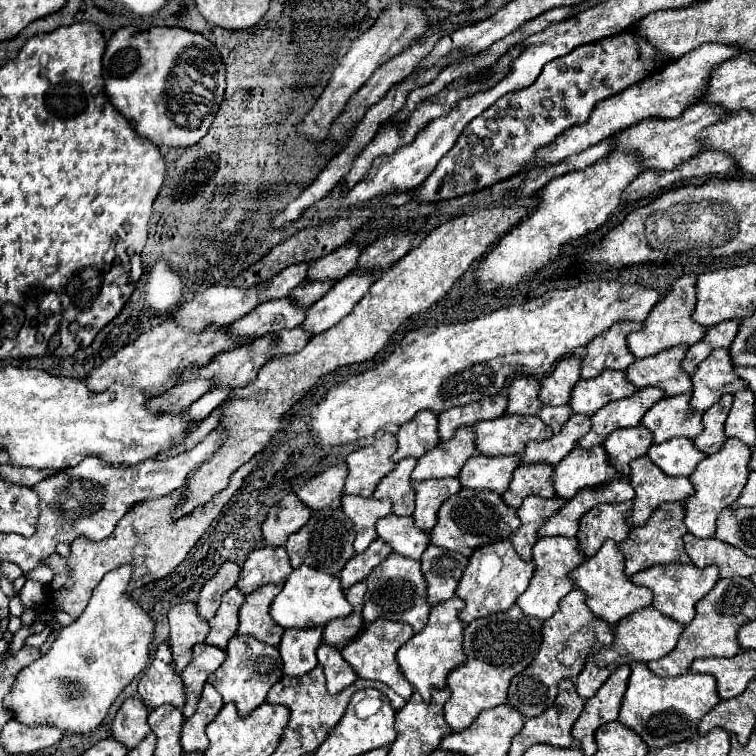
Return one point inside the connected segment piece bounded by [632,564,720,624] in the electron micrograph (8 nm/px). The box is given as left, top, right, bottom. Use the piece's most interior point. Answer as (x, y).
(677, 587)

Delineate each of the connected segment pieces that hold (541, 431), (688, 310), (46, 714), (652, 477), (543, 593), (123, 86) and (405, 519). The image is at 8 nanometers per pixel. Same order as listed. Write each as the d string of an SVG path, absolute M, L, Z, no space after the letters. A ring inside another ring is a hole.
M504 414L494 420L474 424L476 448L480 454L522 454L530 440L552 438L554 432L536 416L510 416Z
M682 276L682 278L678 278L672 284L670 292L648 314L648 318L644 320L644 328L638 330L638 332L632 332L628 336L628 348L630 348L630 352L636 358L646 358L650 354L654 356L660 350L674 348L674 346L680 346L680 344L692 346L692 344L696 344L698 340L704 338L706 328L692 320L692 312L694 312L694 306L696 306L696 288L694 288L694 284L696 284L694 276Z
M128 564L108 572L96 586L80 618L58 632L48 654L20 670L10 694L4 698L4 708L12 712L14 720L26 726L54 726L66 734L88 734L102 724L118 694L144 670L154 632L150 616L146 616L146 612L130 598L130 594L126 594L130 576L132 568Z
M640 456L634 460L632 466L632 486L636 490L634 498L634 510L628 516L628 522L634 526L644 526L652 512L662 502L678 502L686 500L694 494L694 486L690 484L690 478L672 478L668 474L662 474L658 466L652 464L646 456Z
M548 536L540 538L534 546L534 564L536 564L536 576L530 580L530 586L526 592L518 598L518 606L522 612L536 616L536 618L550 618L558 610L558 602L574 588L574 582L568 578L568 574L578 568L586 560L586 554L580 550L576 538L566 538L566 536Z
M168 26L148 32L116 30L102 56L102 78L114 108L158 148L196 144L208 132L226 88L226 68L218 48L198 32Z
M390 514L378 522L378 536L386 540L396 554L420 560L422 552L430 546L430 532L420 530L412 516Z

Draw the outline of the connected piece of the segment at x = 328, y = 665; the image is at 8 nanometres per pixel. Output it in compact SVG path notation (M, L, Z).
M322 644L318 648L318 662L324 666L324 674L326 674L326 686L330 694L342 692L344 688L348 688L358 676L352 670L352 666L340 656L340 650L328 644Z

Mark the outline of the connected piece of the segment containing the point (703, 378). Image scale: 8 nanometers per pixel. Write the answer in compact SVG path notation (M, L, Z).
M714 350L692 376L694 392L690 406L698 412L708 410L724 394L734 394L748 388L748 384L734 372L728 350Z

